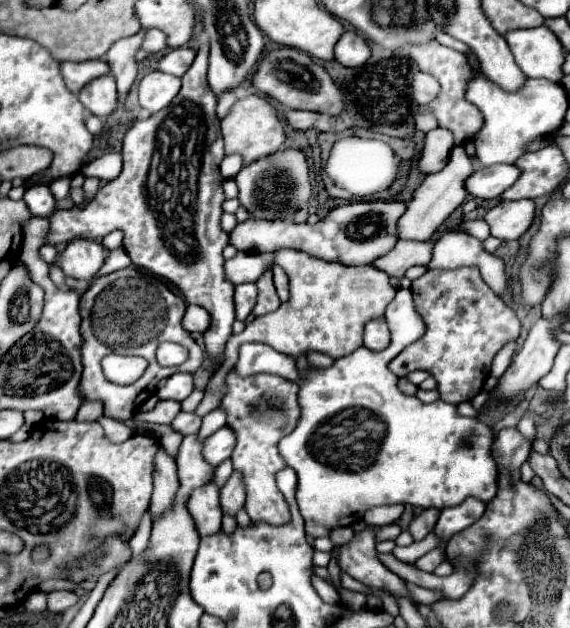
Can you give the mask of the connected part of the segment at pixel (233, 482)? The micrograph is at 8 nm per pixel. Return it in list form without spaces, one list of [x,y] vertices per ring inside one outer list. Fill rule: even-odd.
[[[231,474],[231,478],[227,480],[227,484],[221,488],[221,510],[223,514],[235,516],[245,502],[245,490],[241,486],[241,478],[237,478],[237,474]]]

